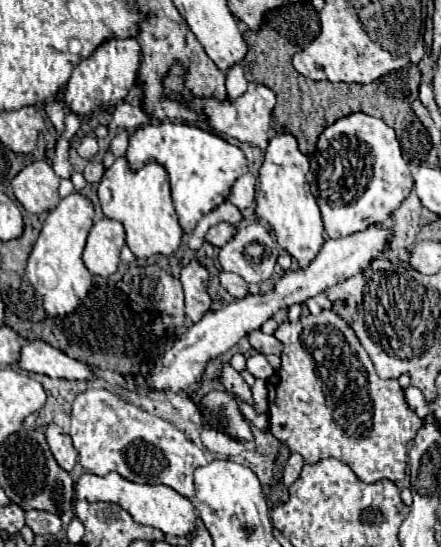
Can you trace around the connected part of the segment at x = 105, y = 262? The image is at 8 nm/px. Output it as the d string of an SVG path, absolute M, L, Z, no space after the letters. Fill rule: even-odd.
M104 217L90 229L82 261L92 275L108 277L116 273L120 263L120 249L124 245L124 227L118 221Z

